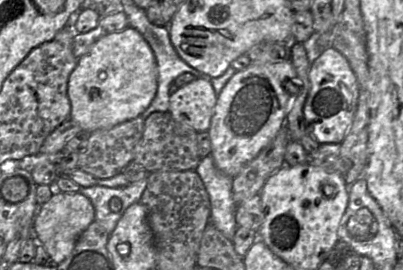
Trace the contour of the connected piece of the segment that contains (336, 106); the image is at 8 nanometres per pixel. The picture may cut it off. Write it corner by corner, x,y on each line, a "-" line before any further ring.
328,47
311,63
308,79
310,88
303,106
306,134
320,145
341,144
357,108
359,86
355,74
346,58
333,47

